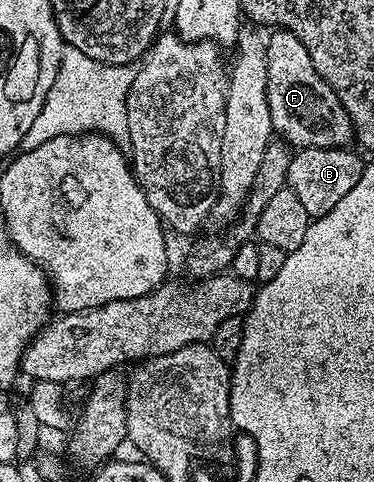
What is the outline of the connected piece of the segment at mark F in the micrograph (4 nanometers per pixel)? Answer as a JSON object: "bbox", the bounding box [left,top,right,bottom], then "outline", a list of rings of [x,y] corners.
{"bbox":[266,29,354,148],"outline":[[[273,29],[267,35],[266,45],[268,54],[268,83],[266,92],[269,98],[270,120],[273,131],[289,147],[303,148],[348,148],[353,145],[354,131],[352,121],[342,108],[342,100],[318,76],[314,68],[314,60],[310,60],[310,52],[289,30]]]}

